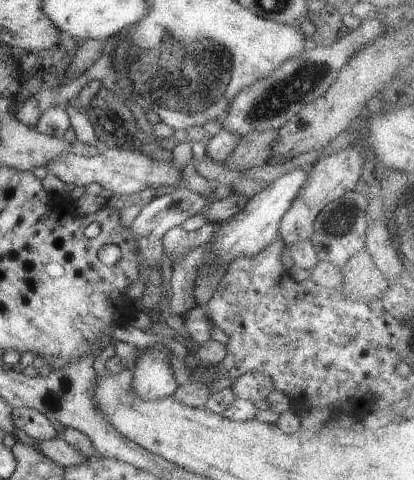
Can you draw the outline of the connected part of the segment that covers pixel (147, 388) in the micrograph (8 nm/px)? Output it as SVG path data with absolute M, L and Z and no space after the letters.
M156 343L135 360L133 390L147 401L172 397L180 384L170 362L171 351Z

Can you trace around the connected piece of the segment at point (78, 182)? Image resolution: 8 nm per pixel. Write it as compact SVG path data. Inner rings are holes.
M102 147L100 153L93 157L78 156L72 153L61 154L53 158L48 166L48 173L75 186L90 186L99 184L102 188L112 190L113 194L134 194L146 189L156 189L160 186L176 186L180 182L181 171L172 161L159 161L150 155L135 150L119 147Z

